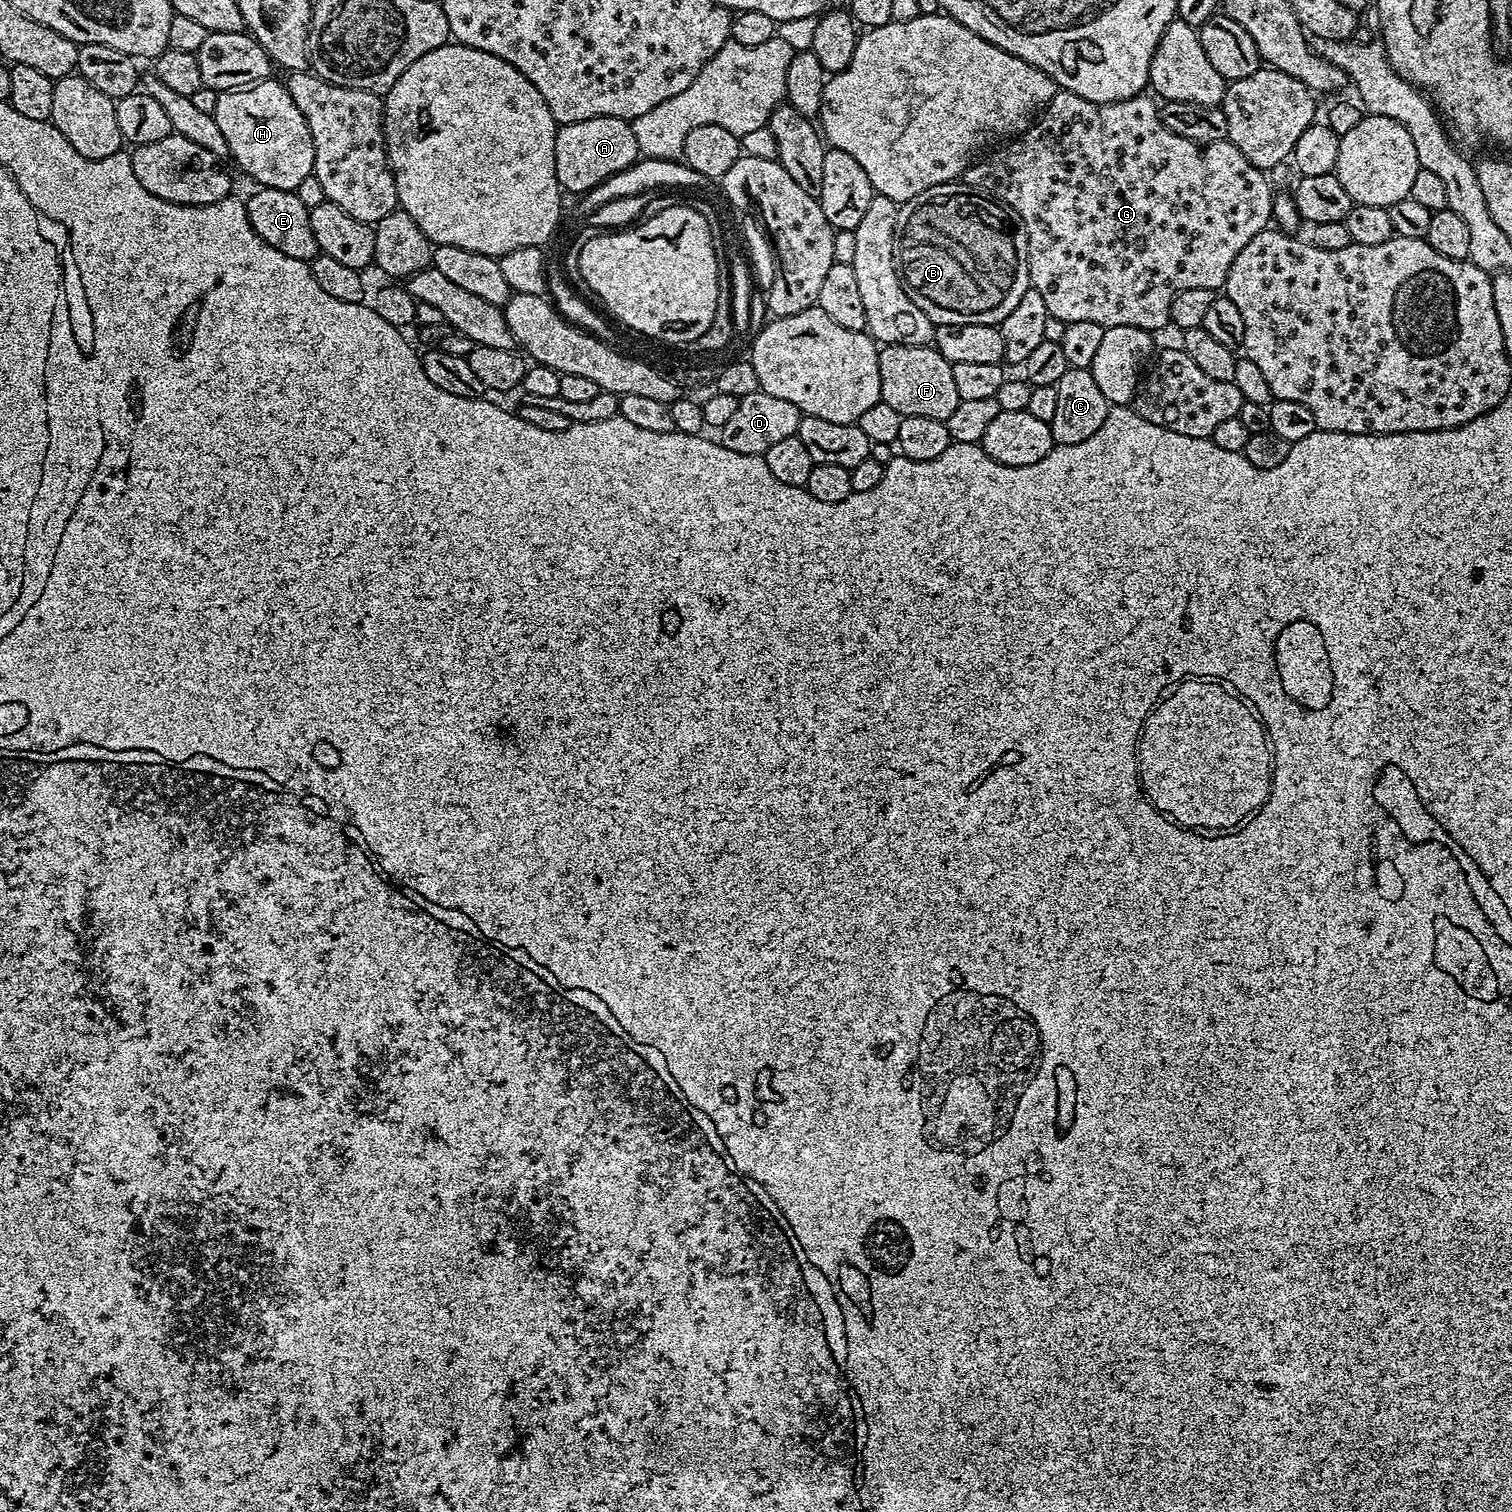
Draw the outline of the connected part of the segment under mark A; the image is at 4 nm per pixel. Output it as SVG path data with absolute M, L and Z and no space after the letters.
M599 116L598 118L586 118L582 122L570 122L561 124L556 129L556 141L554 142L554 170L560 183L561 189L565 193L576 192L583 194L594 186L601 184L603 180L608 180L614 174L626 170L631 164L636 163L640 151L638 142L634 142L634 130L629 121L613 116Z

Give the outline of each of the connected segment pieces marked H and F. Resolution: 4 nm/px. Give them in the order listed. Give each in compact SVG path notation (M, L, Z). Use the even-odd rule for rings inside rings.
M276 78L259 80L249 88L221 92L214 113L222 138L226 138L228 156L257 185L291 192L302 178L313 175L314 142L302 110L294 106L287 87Z
M928 344L883 345L878 358L882 403L898 410L902 417L914 415L947 422L961 401L954 386L952 365L946 358L942 358L936 347Z

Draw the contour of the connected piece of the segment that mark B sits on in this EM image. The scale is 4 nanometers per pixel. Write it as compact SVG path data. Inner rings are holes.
M953 182L922 190L918 198L899 205L896 214L894 241L896 266L904 293L938 324L999 325L1018 306L1028 283L1028 235L1022 218L1008 204L979 188L963 182Z

